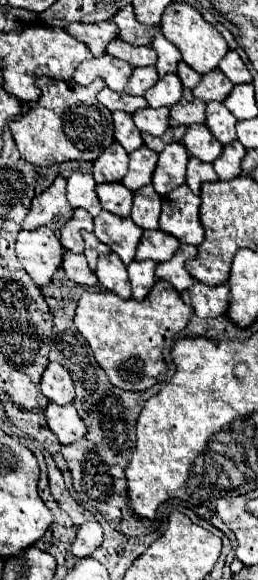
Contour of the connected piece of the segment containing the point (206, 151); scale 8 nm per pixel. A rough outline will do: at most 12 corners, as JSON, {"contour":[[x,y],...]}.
{"contour":[[191,125],[183,145],[189,155],[213,163],[223,145],[207,125]]}

